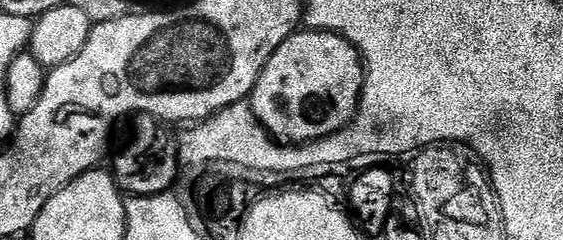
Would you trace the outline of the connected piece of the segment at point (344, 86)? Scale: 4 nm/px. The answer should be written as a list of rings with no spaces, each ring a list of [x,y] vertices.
[[[296,30],[269,58],[251,91],[249,103],[256,118],[280,142],[309,144],[340,132],[350,124],[363,96],[365,69],[361,54],[334,30]]]

